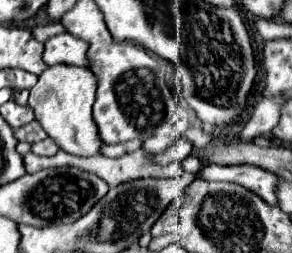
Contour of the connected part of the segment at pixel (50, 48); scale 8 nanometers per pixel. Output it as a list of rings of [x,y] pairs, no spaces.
[[[70,33],[54,35],[48,41],[44,41],[44,63],[46,65],[66,63],[66,65],[88,67],[86,49],[88,49],[88,43],[72,37]]]

